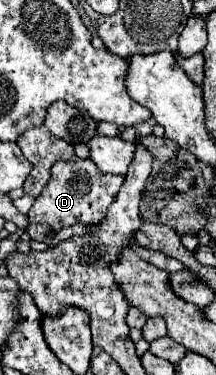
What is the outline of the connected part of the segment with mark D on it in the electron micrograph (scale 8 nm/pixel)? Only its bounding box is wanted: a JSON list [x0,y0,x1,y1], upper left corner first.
[27,159,123,241]

